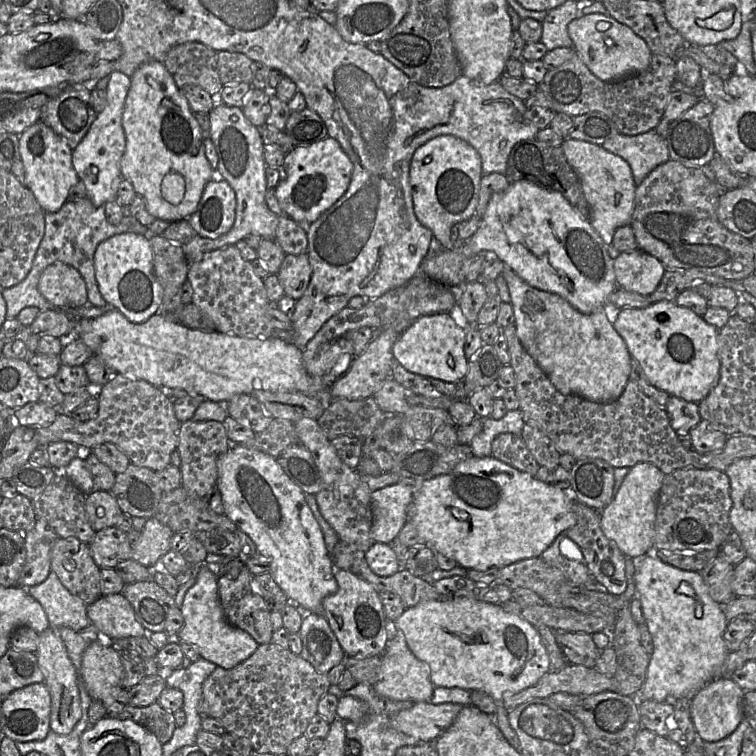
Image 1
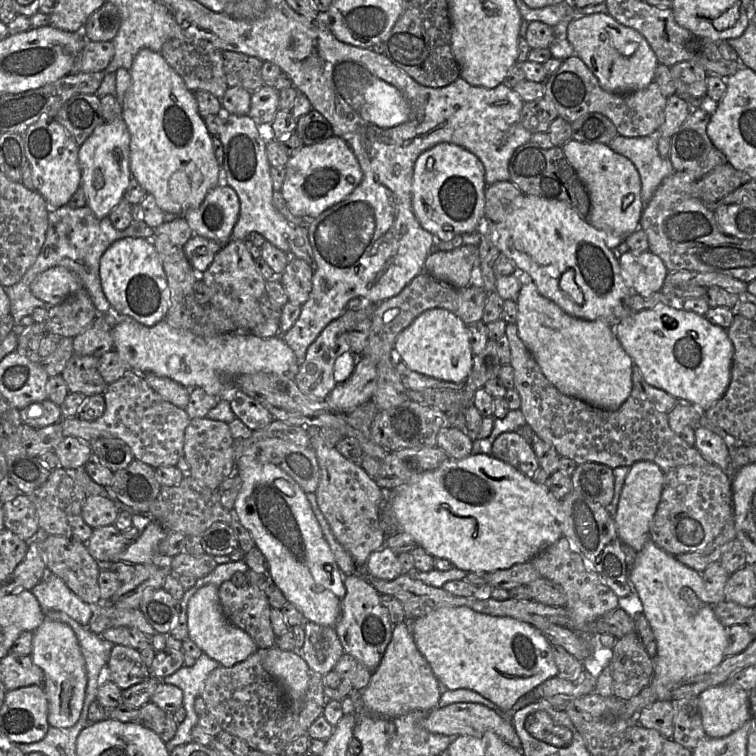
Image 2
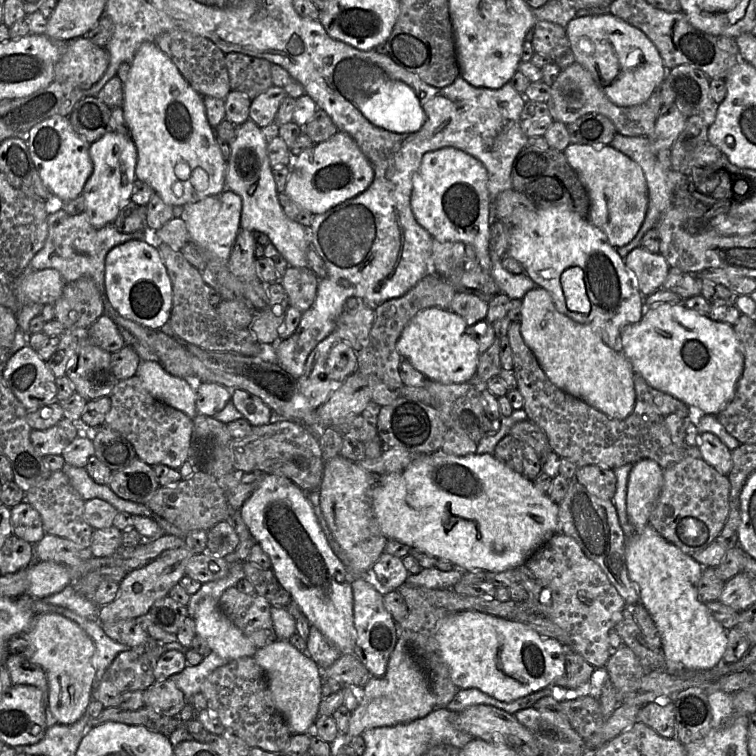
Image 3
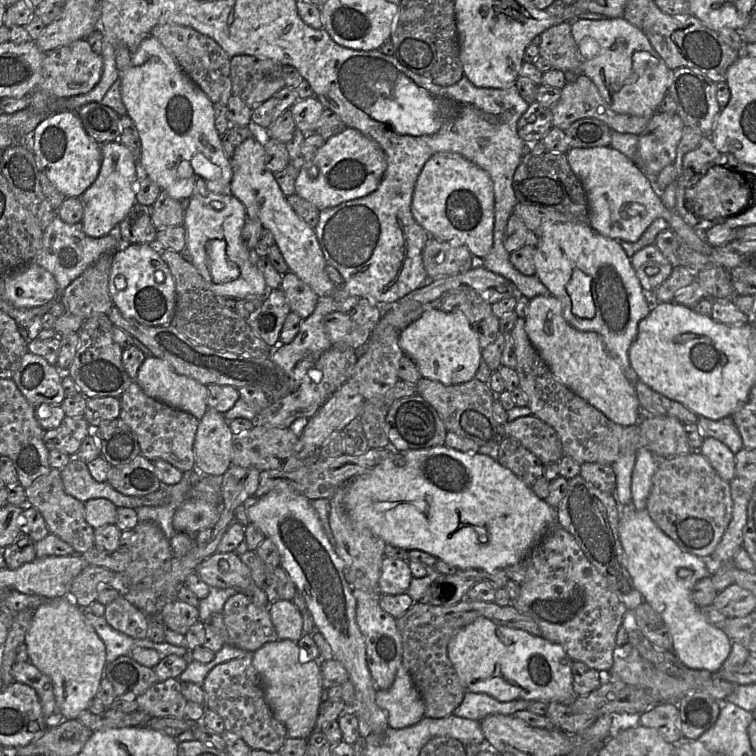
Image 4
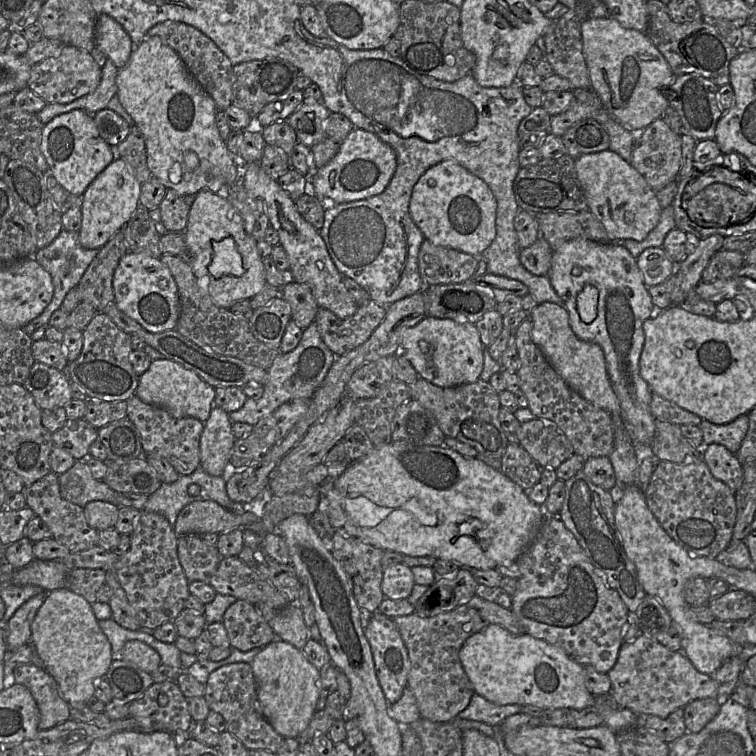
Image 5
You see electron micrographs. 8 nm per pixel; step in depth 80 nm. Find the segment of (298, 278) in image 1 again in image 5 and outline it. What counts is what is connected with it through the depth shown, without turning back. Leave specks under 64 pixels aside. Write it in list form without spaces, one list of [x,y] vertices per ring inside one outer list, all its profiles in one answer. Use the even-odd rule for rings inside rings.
[[[289,280],[281,288],[281,296],[291,308],[291,319],[302,330],[306,329],[315,318],[319,308],[310,288]]]

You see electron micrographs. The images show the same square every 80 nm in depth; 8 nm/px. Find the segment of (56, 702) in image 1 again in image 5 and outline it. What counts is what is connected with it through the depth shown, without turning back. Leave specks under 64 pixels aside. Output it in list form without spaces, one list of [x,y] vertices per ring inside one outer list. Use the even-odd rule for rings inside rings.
[[[66,587],[46,594],[31,625],[30,644],[71,708],[87,705],[87,701],[94,696],[95,683],[105,678],[114,660],[111,644],[99,627],[92,605]]]

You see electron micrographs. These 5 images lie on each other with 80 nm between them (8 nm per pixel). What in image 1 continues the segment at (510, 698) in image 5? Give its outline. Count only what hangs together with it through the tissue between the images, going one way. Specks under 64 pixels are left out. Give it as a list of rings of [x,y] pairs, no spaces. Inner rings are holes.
[[[473,598],[430,600],[407,607],[394,621],[401,630],[409,649],[430,668],[431,681],[435,687],[458,687],[480,690],[490,695],[497,703],[495,724],[510,745],[521,753],[521,744],[508,719],[508,711],[503,706],[505,698],[518,693],[538,682],[551,670],[548,654],[541,642],[537,628],[518,615],[506,612],[499,603]]]

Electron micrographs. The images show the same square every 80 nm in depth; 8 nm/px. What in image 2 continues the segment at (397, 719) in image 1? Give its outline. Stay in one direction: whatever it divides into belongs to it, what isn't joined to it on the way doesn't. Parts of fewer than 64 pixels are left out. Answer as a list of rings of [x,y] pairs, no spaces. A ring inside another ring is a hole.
[[[454,703],[430,710],[424,728],[442,735],[482,737],[486,732],[496,734],[509,746],[521,750],[521,740],[506,715],[478,703]]]

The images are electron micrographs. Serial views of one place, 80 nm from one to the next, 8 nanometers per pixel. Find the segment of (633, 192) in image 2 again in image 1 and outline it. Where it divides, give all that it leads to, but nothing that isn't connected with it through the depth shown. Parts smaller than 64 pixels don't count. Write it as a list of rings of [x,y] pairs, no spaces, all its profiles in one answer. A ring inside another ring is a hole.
[[[565,139],[561,145],[568,163],[577,174],[590,209],[590,224],[606,245],[611,245],[617,228],[630,225],[635,205],[636,183],[630,165],[601,145]]]

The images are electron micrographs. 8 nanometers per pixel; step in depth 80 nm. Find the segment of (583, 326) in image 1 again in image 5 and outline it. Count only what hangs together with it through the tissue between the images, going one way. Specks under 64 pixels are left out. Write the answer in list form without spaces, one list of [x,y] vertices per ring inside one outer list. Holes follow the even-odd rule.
[[[552,302],[539,303],[530,312],[529,318],[532,321],[531,336],[534,343],[565,383],[596,407],[604,409],[610,415],[620,415],[620,403],[608,376],[602,348],[575,335],[564,305]]]

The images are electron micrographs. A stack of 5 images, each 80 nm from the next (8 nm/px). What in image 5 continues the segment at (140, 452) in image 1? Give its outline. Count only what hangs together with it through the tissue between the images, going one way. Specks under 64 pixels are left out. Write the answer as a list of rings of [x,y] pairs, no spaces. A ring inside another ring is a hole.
[[[135,394],[127,400],[127,417],[141,436],[145,456],[161,456],[169,461],[180,475],[192,474],[200,467],[200,438],[204,423],[192,417],[176,418],[167,410],[143,402]]]

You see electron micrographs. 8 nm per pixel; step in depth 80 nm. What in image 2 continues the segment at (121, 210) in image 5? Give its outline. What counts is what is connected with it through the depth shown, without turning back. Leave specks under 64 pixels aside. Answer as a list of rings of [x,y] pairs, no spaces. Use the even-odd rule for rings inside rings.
[[[123,118],[97,126],[79,147],[78,162],[81,168],[81,186],[87,206],[97,218],[108,217],[111,210],[123,199],[132,178],[130,170],[130,133]]]

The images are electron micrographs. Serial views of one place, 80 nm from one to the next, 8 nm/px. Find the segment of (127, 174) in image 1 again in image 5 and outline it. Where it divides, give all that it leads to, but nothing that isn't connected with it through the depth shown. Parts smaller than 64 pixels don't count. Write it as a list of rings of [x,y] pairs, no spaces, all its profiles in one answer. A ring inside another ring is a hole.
[[[147,33],[139,44],[134,45],[128,63],[118,71],[116,85],[121,105],[144,137],[147,165],[152,178],[185,196],[197,194],[204,188],[217,193],[223,186],[229,186],[243,177],[245,164],[248,163],[240,155],[234,157],[228,150],[226,141],[220,136],[216,123],[218,109],[215,101],[190,74],[179,55],[158,36],[148,36]]]

